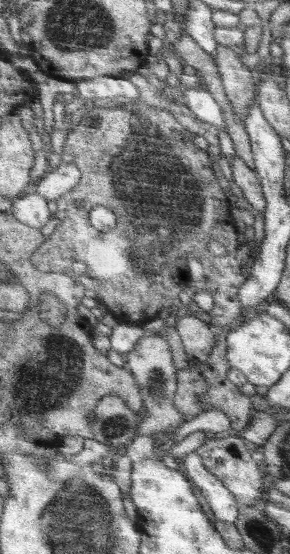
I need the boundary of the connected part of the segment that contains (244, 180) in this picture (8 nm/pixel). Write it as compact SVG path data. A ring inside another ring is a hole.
M237 155L233 156L230 166L234 182L242 189L243 195L250 205L250 210L253 213L265 215L266 202L259 178L255 175L254 170Z

